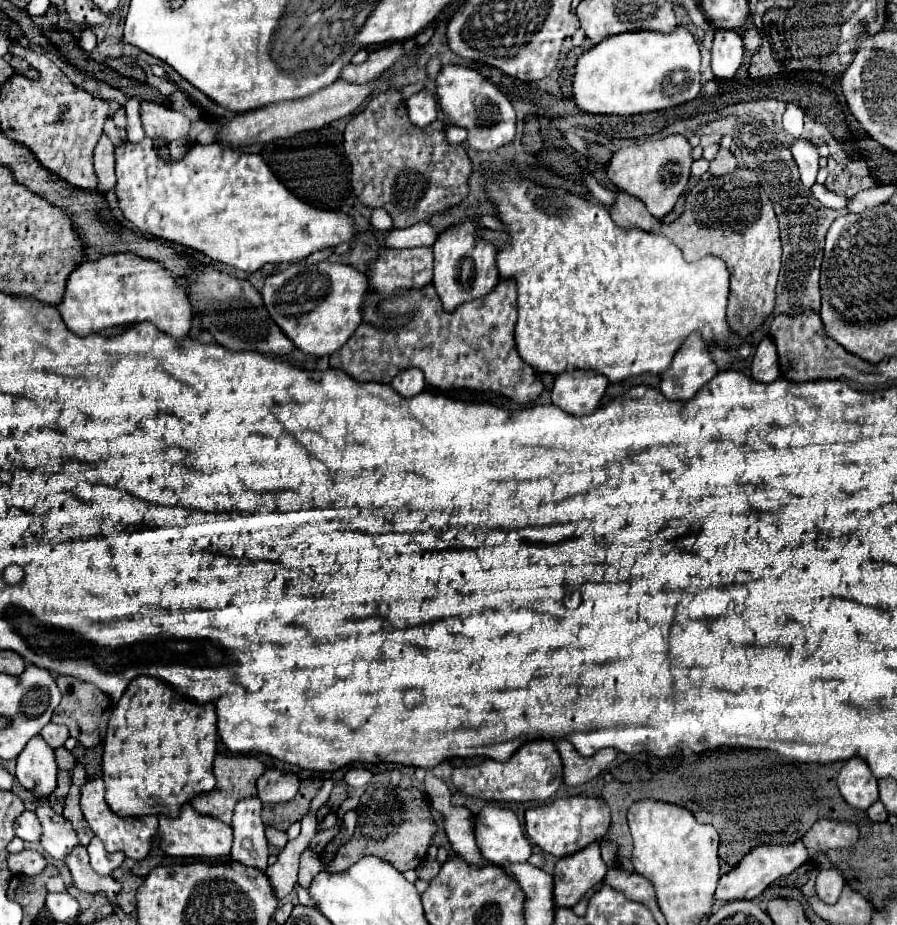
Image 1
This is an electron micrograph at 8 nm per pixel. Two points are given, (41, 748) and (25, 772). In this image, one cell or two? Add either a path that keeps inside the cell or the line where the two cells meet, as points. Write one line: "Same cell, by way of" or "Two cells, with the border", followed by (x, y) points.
Same cell, by way of (26, 759)

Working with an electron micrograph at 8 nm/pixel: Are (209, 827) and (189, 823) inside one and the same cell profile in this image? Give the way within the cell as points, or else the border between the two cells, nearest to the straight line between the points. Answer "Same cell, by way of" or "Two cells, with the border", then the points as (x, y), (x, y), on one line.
Same cell, by way of (201, 821)

